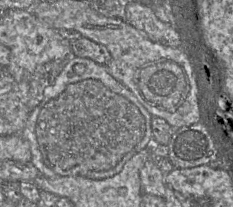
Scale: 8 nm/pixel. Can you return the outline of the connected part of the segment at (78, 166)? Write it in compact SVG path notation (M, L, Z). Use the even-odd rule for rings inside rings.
M98 79L72 83L41 110L36 135L44 163L60 176L86 176L91 171L116 167L144 137L146 122L140 110L121 94L111 91Z

